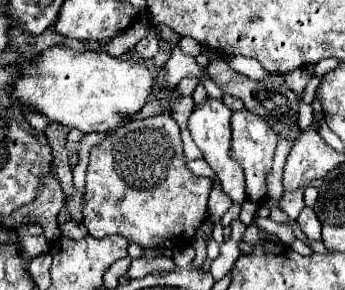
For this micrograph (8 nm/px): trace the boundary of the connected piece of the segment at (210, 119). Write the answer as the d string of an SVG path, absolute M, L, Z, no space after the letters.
M209 98L199 108L193 110L193 114L189 118L189 132L191 132L193 140L195 140L195 144L199 146L199 150L203 152L203 158L207 160L207 164L219 176L225 194L231 196L233 202L239 202L241 204L247 198L247 194L245 194L245 186L243 186L243 170L241 170L241 164L235 162L231 158L231 154L229 154L229 148L231 148L231 114L233 112L221 100Z

